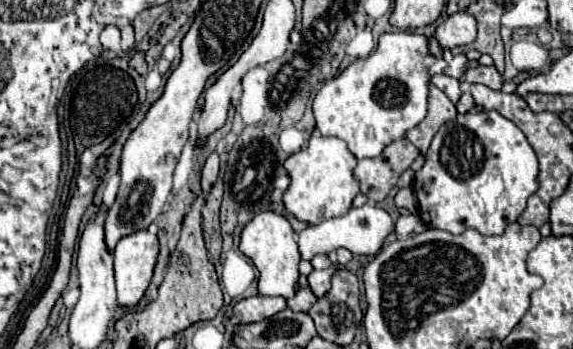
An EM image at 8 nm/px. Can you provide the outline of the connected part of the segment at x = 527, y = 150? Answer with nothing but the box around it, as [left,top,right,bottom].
[413,111,537,235]

